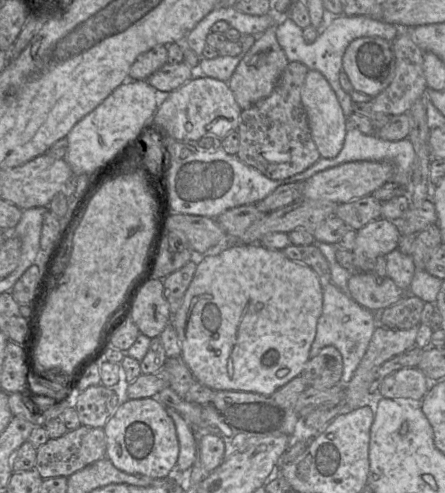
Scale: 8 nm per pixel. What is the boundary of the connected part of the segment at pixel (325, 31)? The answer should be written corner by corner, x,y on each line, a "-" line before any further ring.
288,16
282,17
276,25
276,38
284,50
289,62
300,62
309,70
319,71
329,82
334,90
343,113
346,117
353,113
353,101
351,95
340,85
340,72
342,71
342,60
346,48
353,40
361,37
380,37
392,42
399,34
399,28
390,23
374,19
370,16
335,16
330,18
330,25
319,30
315,42
308,44
303,38
303,29

